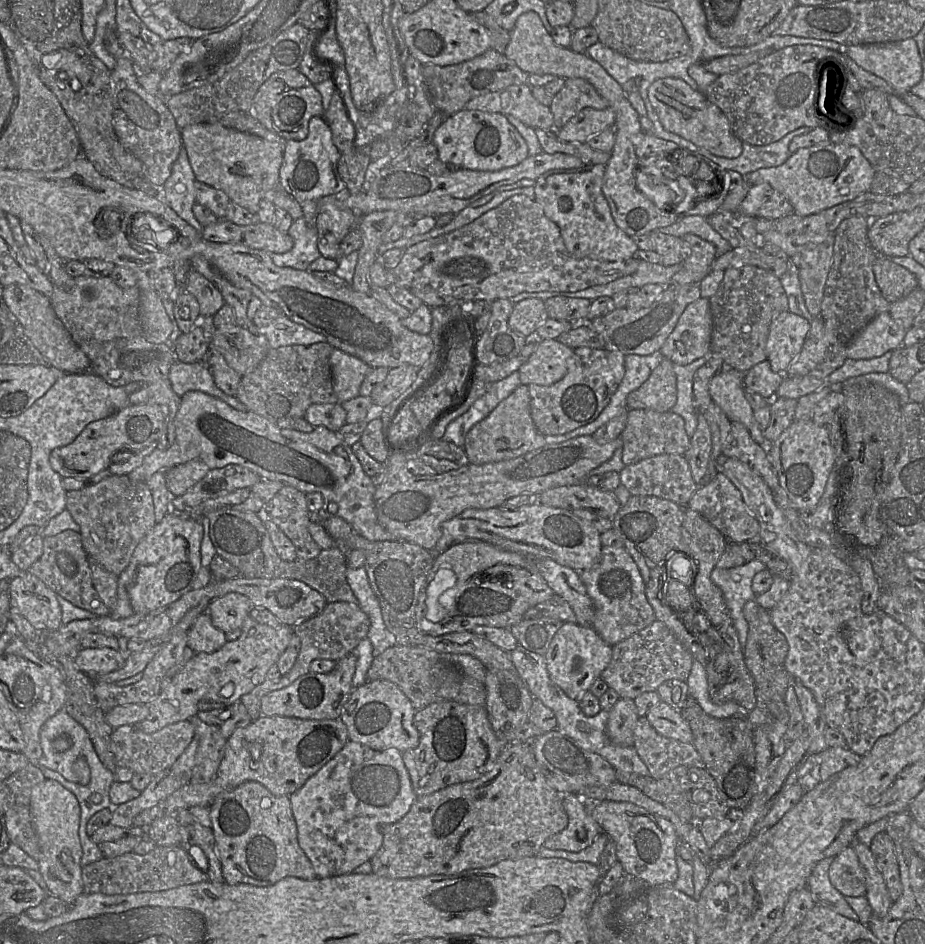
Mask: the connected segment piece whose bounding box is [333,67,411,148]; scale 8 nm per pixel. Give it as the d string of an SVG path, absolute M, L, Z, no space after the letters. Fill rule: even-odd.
M346 67L336 68L333 79L336 84L336 91L339 92L348 116L355 127L355 148L363 148L379 138L392 136L398 111L411 99L409 86L395 89L390 96L379 102L371 112L362 112L353 103Z

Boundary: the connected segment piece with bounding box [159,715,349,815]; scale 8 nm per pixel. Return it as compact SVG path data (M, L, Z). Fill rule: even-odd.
M259 716L257 719L252 721L248 726L243 728L236 729L227 739L225 749L224 749L224 756L221 760L219 768L217 770L216 777L209 783L204 784L191 784L188 783L182 786L180 789L176 790L174 793L169 795L160 805L160 815L175 815L179 810L182 809L189 809L194 806L209 806L213 802L213 800L222 792L231 790L243 782L246 781L256 781L266 787L273 795L275 796L289 796L296 790L298 790L312 775L314 775L322 766L324 766L329 760L331 760L348 742L348 731L346 725L339 719L323 719L323 720L311 720L311 719L300 719L296 717L284 717L284 716ZM252 743L259 743L261 755L259 760L253 760L250 754L250 746Z

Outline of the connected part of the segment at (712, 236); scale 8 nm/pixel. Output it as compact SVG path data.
M682 216L676 222L668 226L661 227L656 231L677 237L683 237L686 234L697 235L712 243L717 249L717 254L725 253L731 249L730 244L711 227L707 218L704 216Z

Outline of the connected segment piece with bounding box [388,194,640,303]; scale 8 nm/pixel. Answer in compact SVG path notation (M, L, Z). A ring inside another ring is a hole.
M515 195L473 222L449 233L423 240L407 248L399 262L389 267L391 284L407 289L435 291L439 296L494 301L523 292L576 292L603 285L635 273L639 258L609 261L578 258L566 248L559 227L548 219L540 205L525 195Z

